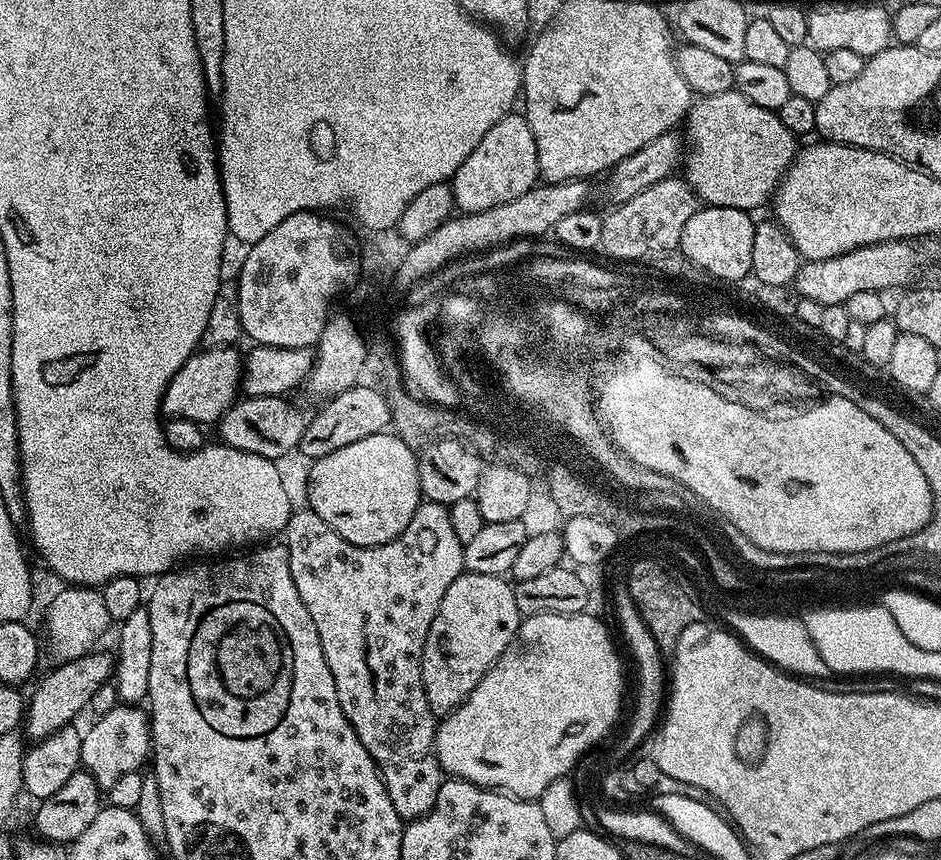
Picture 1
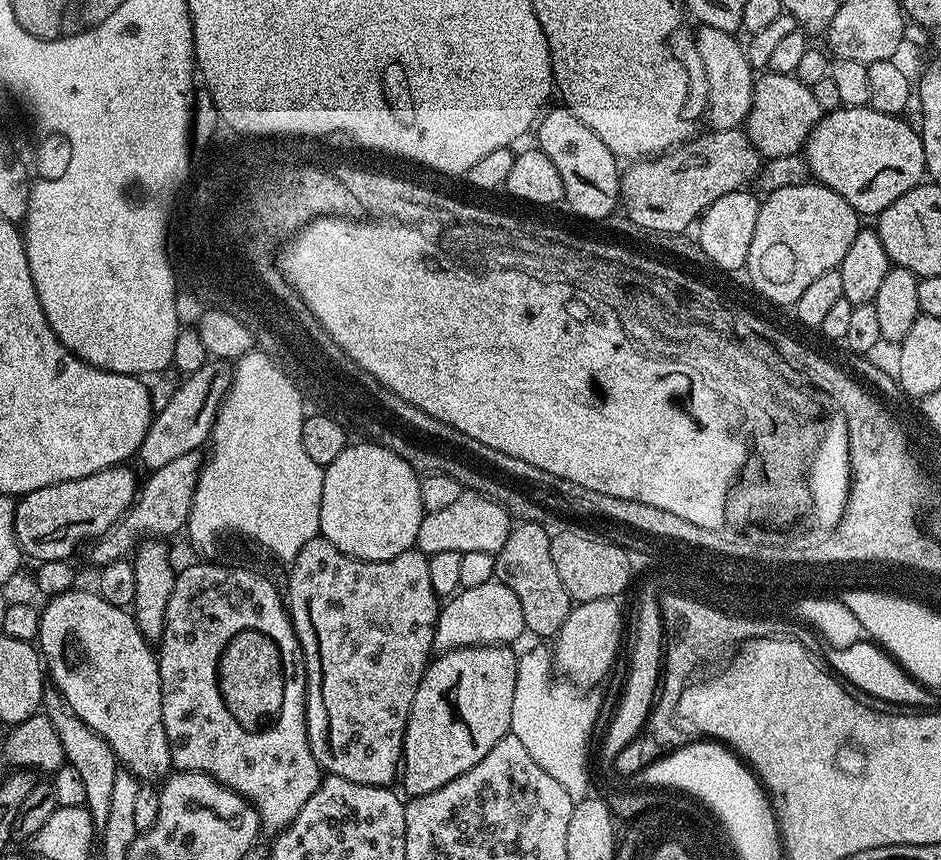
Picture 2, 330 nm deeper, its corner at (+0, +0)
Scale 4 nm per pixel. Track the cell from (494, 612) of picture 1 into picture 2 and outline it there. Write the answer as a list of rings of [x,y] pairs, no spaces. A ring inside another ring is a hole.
[[[482,644],[478,648],[455,648],[441,652],[429,663],[418,682],[410,718],[406,722],[404,753],[400,758],[399,783],[404,783],[409,797],[430,794],[446,782],[454,782],[458,774],[466,774],[470,766],[478,766],[503,736],[509,735],[512,726],[514,686],[516,685],[517,653],[498,644]]]

